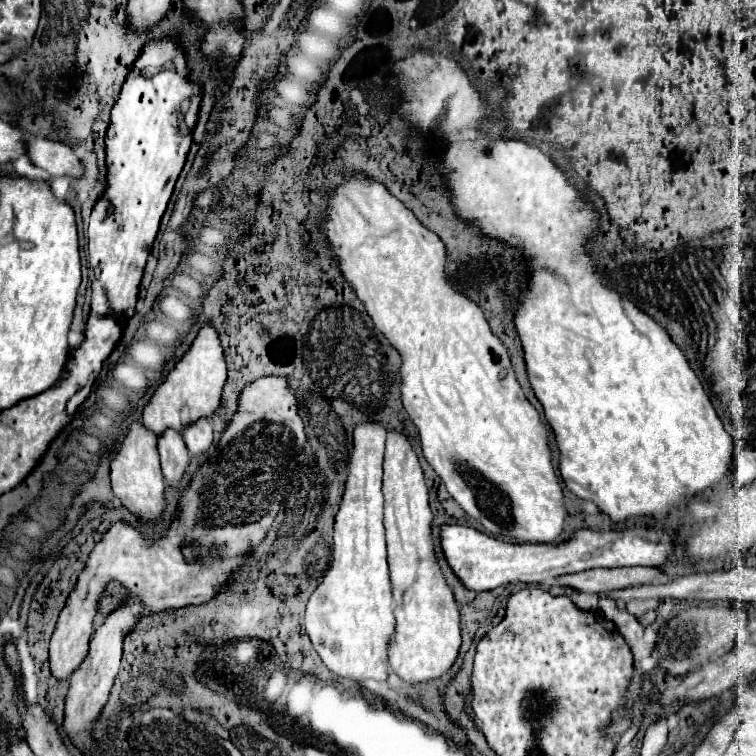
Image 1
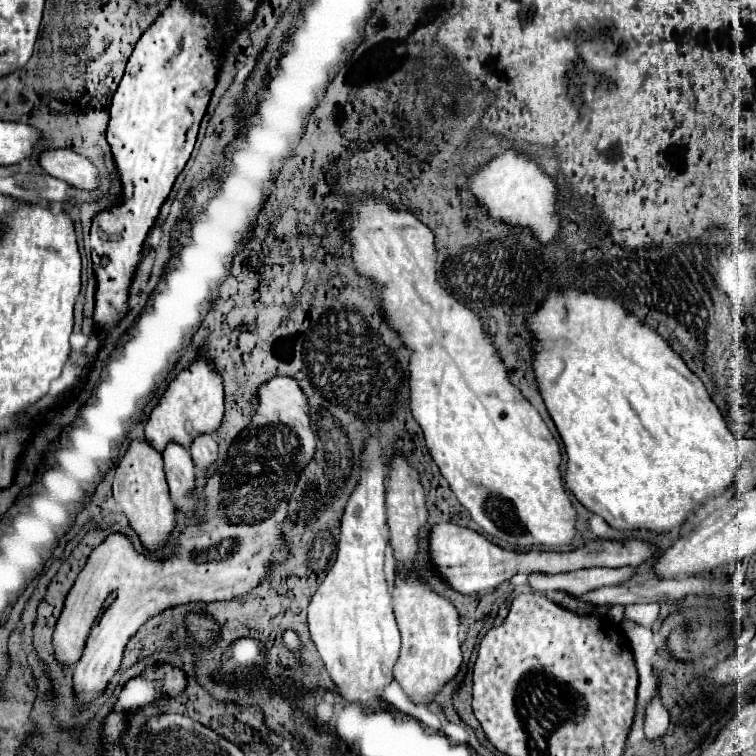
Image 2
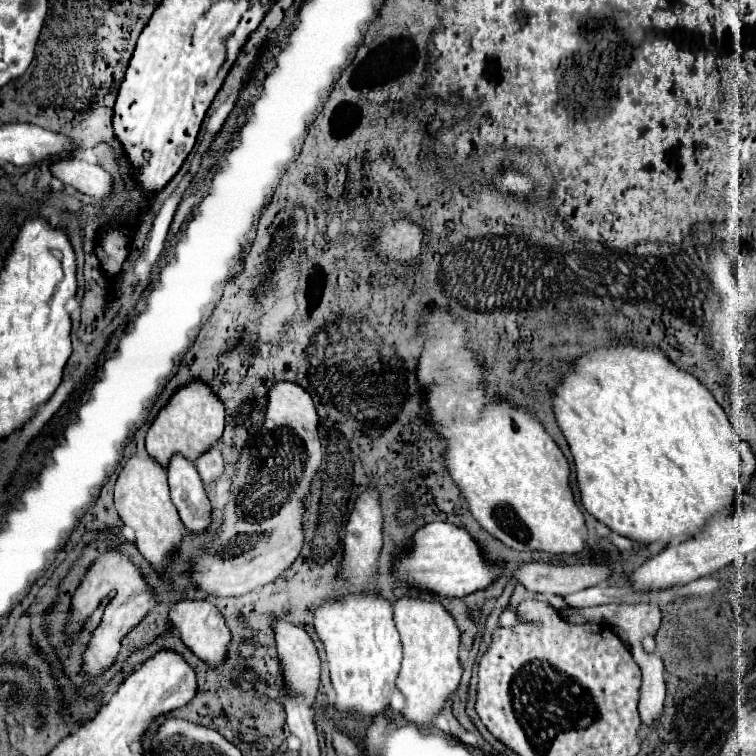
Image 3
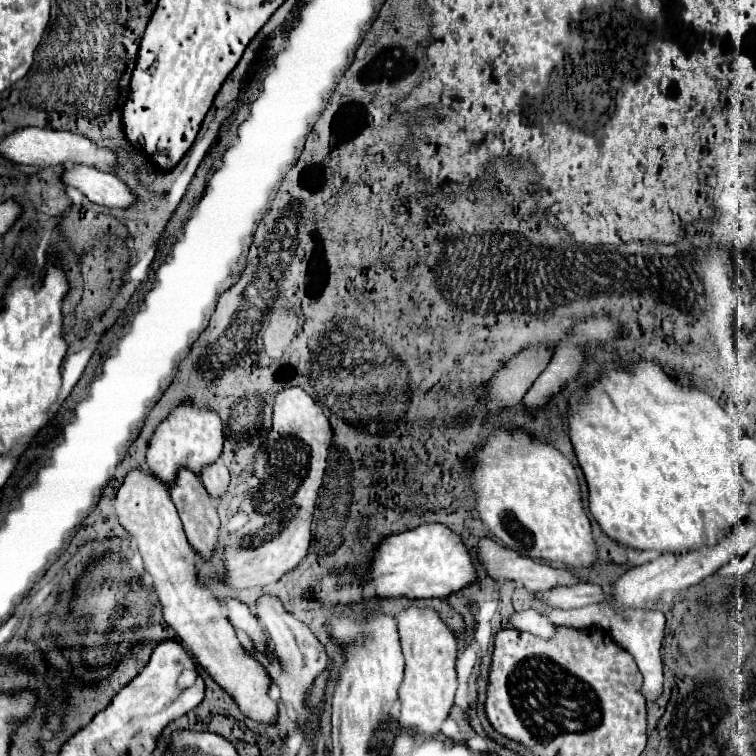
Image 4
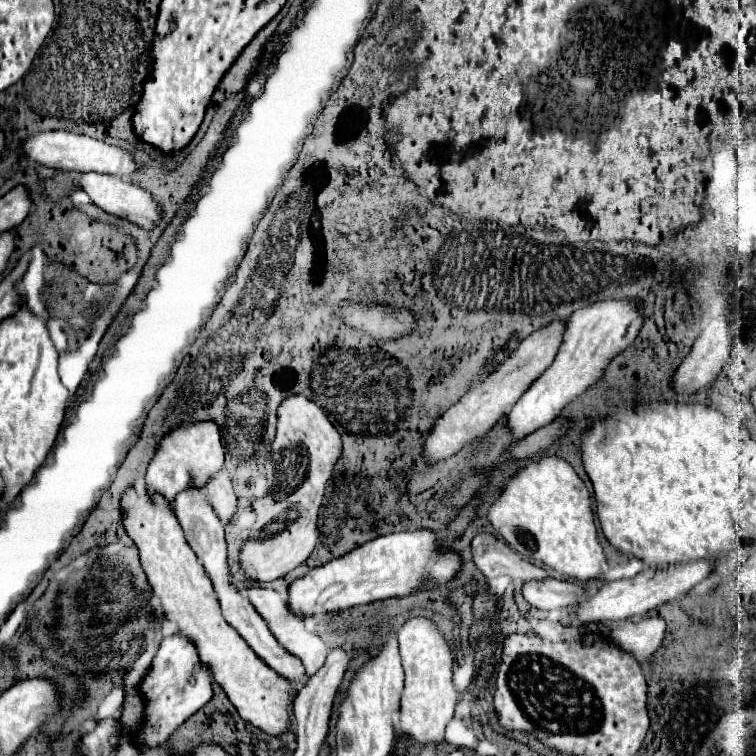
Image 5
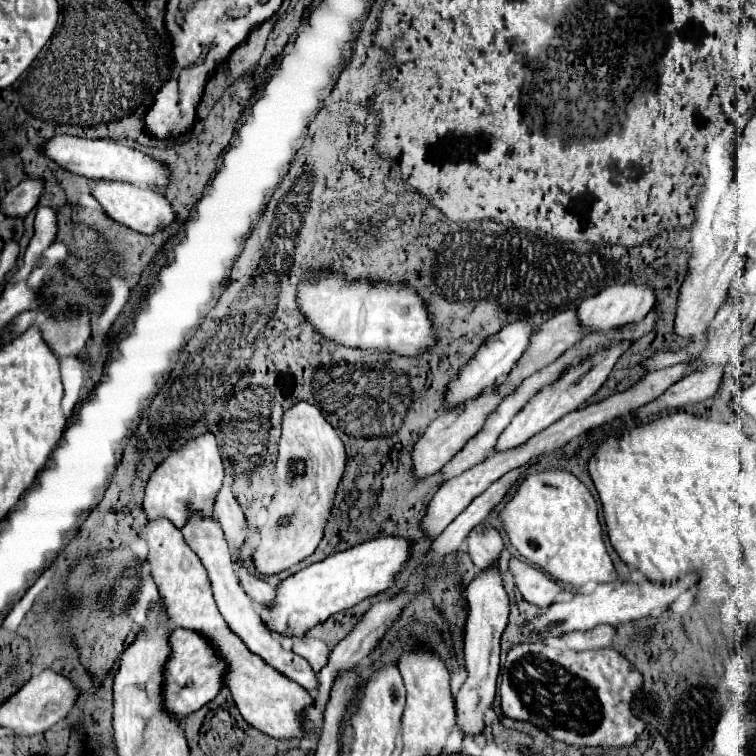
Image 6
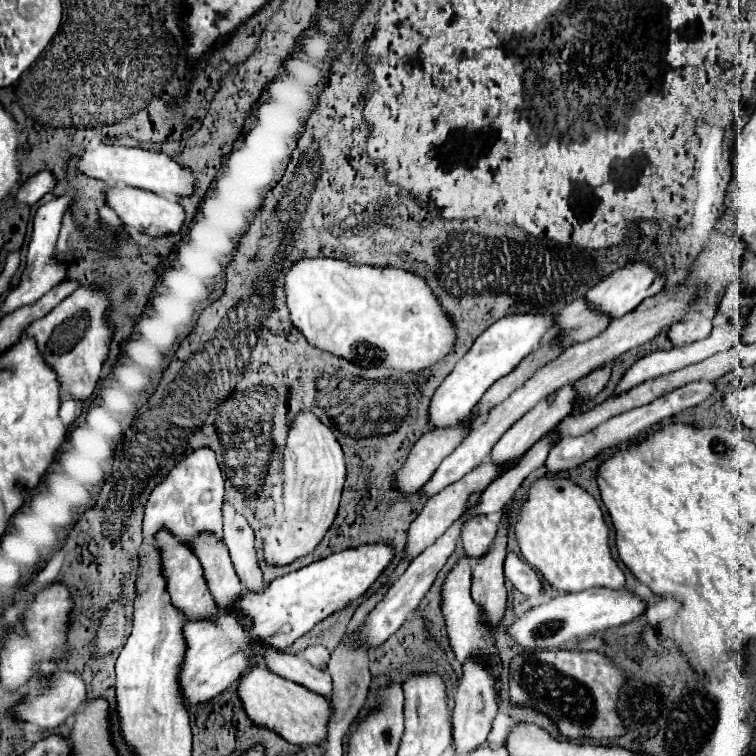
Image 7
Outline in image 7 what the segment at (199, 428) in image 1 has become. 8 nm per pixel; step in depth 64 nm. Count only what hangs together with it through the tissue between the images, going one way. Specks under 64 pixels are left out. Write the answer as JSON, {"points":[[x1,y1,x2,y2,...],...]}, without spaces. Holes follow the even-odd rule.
{"points":[[224,502,224,544,230,550,230,560,242,584,248,590,260,590,264,586,262,570,258,566,258,554,254,544,254,532,248,522]]}

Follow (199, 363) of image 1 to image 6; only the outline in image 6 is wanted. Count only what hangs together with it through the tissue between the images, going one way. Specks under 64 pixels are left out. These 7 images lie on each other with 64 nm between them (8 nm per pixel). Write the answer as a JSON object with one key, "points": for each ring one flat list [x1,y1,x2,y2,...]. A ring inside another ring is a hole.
{"points":[[210,432,198,436,196,440,188,440,188,444,178,450,170,452,170,456,156,468,156,472,150,476,144,496,144,514,148,520,156,518,168,518,172,524,182,530,190,516,202,516,202,518,214,518,214,502,216,494,222,488,224,480,224,468,220,450,216,446,216,440]]}

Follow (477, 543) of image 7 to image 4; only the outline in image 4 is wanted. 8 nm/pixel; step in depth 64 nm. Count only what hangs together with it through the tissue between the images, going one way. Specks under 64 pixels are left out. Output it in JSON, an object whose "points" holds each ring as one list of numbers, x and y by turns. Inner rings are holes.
{"points":[[480,538,478,560,492,578,508,578,528,590,548,590,556,584,576,584,578,580,560,568,538,564,518,552,496,544,492,538]]}

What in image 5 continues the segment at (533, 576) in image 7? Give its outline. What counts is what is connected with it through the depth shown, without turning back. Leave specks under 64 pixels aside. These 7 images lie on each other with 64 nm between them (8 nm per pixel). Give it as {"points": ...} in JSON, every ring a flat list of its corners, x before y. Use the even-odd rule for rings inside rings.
{"points":[[546,578,524,582,522,594,526,602,540,610,562,610,568,608,568,604,576,604,580,596,586,596,586,590,574,582]]}

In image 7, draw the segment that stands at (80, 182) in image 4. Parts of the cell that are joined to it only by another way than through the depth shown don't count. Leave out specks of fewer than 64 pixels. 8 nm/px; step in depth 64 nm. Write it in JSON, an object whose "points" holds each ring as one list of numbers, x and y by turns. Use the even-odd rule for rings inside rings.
{"points":[[108,188,106,192,106,202,108,206,118,214,118,218,122,220,124,226,132,226,138,232,150,234,154,238,160,236,168,236,168,234,178,234,186,222,186,212,178,202,166,200,160,194,154,192,144,192,142,188]]}

